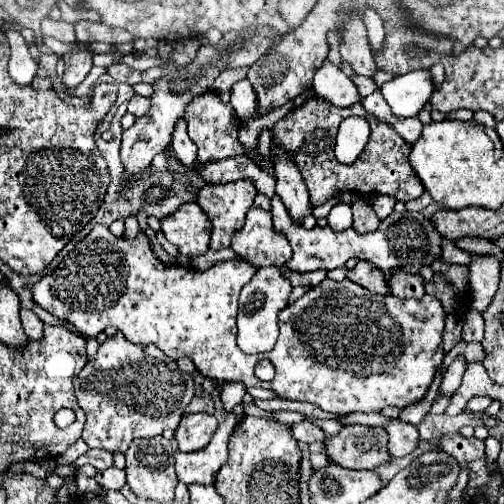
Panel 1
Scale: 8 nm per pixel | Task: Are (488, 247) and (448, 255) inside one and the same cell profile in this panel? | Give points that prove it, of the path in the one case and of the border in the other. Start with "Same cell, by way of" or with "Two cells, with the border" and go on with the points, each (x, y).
Two cells, with the border (455, 243), (456, 246), (462, 248), (462, 250), (472, 252), (473, 254), (479, 254), (480, 256)

